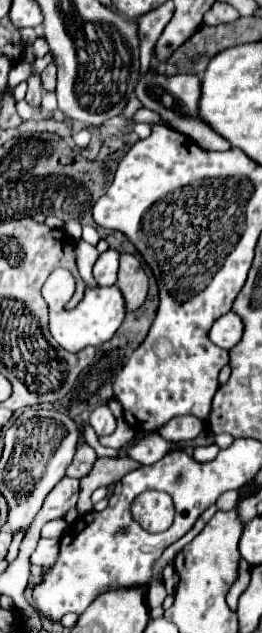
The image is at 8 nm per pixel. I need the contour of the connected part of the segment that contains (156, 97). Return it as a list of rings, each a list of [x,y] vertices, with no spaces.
[[[151,70],[145,72],[137,86],[135,86],[135,96],[139,98],[139,102],[157,112],[163,120],[171,122],[175,130],[187,134],[189,138],[193,138],[193,142],[197,142],[197,146],[201,146],[203,150],[209,152],[223,152],[229,150],[229,142],[225,142],[221,136],[217,136],[215,130],[209,130],[209,126],[205,126],[205,122],[201,122],[197,118],[197,96],[201,96],[201,84],[199,84],[199,76],[169,76],[169,74],[153,74]]]

